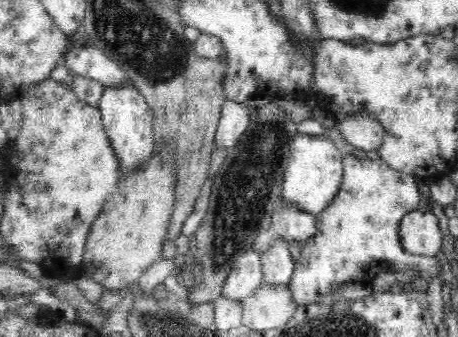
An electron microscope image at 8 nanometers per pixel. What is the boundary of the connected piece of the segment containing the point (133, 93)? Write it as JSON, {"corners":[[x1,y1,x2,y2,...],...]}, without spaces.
{"corners":[[131,84,105,88,96,107,100,109,106,135,109,137,115,156,119,158,120,177,131,170,142,168,148,157,155,151,155,139,152,132,153,112,140,91]]}

